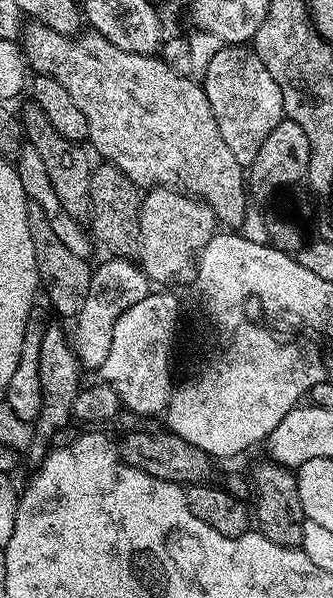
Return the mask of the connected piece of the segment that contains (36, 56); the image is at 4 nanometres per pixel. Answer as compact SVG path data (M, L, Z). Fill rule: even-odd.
M33 21L24 28L24 39L23 54L28 66L36 74L55 77L55 81L67 89L83 117L87 117L88 142L93 143L92 150L97 150L104 162L114 163L139 189L176 187L196 195L217 214L222 228L240 228L247 214L247 171L239 165L239 161L235 161L231 149L227 149L227 141L223 141L223 133L219 133L215 113L211 113L211 101L207 101L204 86L196 78L180 75L156 54L124 52L92 29L72 39Z

